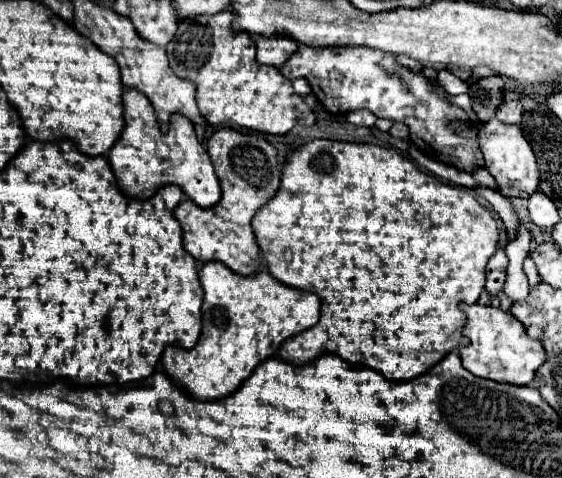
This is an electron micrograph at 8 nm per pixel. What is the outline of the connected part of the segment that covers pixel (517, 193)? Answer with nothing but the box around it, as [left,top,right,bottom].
[480,119,540,199]

